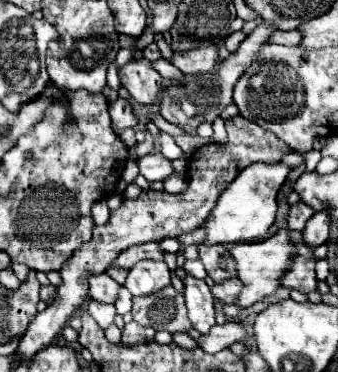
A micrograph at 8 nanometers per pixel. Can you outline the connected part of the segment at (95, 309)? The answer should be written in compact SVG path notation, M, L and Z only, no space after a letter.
M89 301L87 311L101 329L107 329L115 319L115 305L101 305L99 301Z

